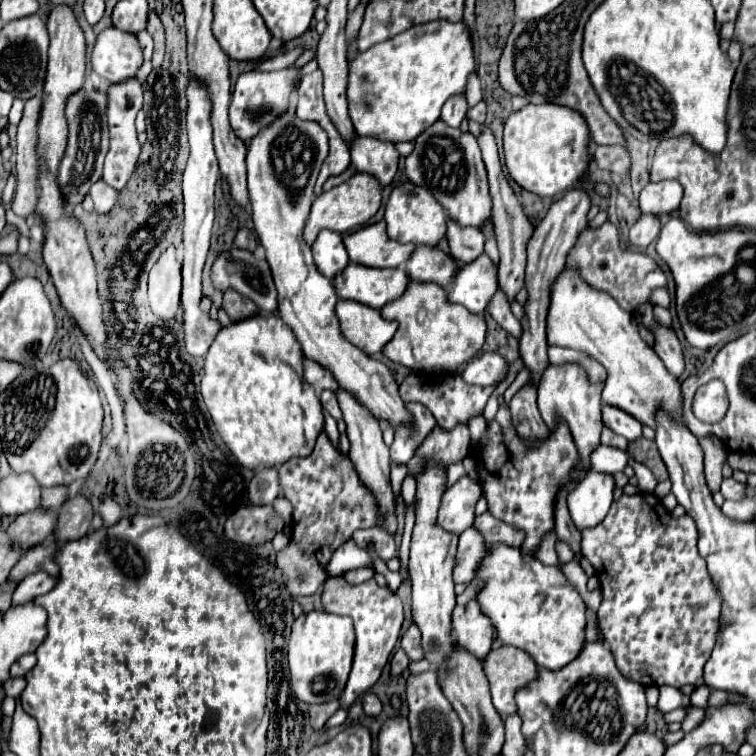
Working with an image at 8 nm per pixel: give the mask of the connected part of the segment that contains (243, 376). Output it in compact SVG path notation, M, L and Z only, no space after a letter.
M277 315L251 317L251 321L233 321L217 333L209 353L205 355L205 375L201 381L201 395L213 417L213 423L237 457L247 469L279 467L293 457L307 457L315 447L317 435L323 431L323 407L315 389L303 381L303 353L291 329Z

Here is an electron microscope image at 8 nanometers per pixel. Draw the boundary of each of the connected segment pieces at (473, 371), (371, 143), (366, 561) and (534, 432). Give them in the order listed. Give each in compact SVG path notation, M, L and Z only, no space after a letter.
M487 351L473 357L463 369L463 379L471 385L495 385L507 377L507 363L499 353Z
M355 133L355 141L351 141L351 165L359 173L375 175L381 185L389 185L399 167L399 151L395 143L379 141L377 137L363 137Z
M349 537L331 557L329 565L325 567L327 575L343 575L349 570L358 569L361 567L371 567L371 559L369 553L365 549L361 549L353 537Z
M527 383L523 385L509 403L513 413L513 425L521 437L527 439L545 439L549 435L547 425L537 409L537 387Z

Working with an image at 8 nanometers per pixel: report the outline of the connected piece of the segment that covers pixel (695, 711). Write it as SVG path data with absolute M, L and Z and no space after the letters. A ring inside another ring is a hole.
M689 705L685 711L687 711L687 715L685 715L683 723L681 723L683 725L683 733L691 733L703 721L705 711L701 707L693 707L693 705Z

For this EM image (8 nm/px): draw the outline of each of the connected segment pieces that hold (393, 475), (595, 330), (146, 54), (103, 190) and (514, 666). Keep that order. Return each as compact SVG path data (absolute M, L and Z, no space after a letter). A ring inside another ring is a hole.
M391 463L390 480L393 494L395 496L395 504L397 504L397 496L400 495L401 485L403 483L403 480L407 476L407 472L408 470L406 465L397 465Z
M563 269L553 283L547 315L547 343L587 351L605 367L607 381L603 403L623 409L651 429L655 429L657 411L665 411L685 425L679 379L667 373L657 353L639 337L635 317L623 311L607 293L589 287L575 269Z
M143 30L137 33L136 36L141 45L144 59L151 60L154 50L154 42L151 35L146 30Z
M99 181L91 187L91 199L95 203L95 215L105 215L109 213L117 201L119 201L119 191L113 189L111 185L107 185L105 181Z
M509 645L493 649L485 659L483 669L491 685L491 697L497 713L501 717L515 715L515 693L539 677L535 661L525 651Z

